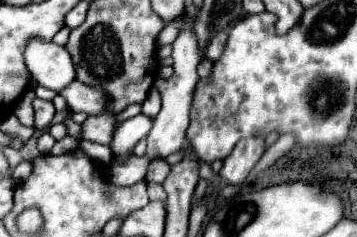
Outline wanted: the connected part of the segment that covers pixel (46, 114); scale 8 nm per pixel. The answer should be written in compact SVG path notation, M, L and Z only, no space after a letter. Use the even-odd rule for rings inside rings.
M35 99L33 101L33 109L35 109L35 127L37 129L45 129L51 125L53 115L55 115L55 107L51 101L43 101L43 99Z

